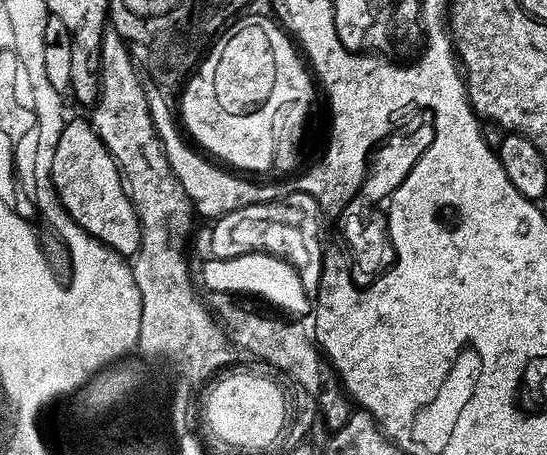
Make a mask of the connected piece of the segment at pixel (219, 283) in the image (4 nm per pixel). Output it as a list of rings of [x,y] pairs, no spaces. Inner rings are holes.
[[[257,251],[229,258],[211,257],[205,262],[202,274],[209,291],[258,294],[288,312],[302,316],[313,313],[314,304],[311,295],[304,288],[297,267],[273,253]]]

